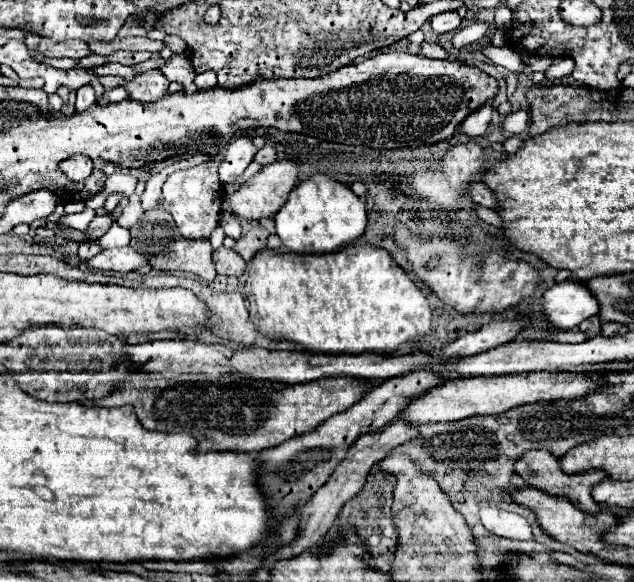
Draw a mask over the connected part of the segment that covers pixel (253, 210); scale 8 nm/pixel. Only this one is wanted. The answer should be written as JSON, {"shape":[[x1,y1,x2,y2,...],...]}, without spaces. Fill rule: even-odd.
{"shape":[[276,160,268,166,264,166,260,172,256,172,236,194,228,196,224,202,230,206,230,210,244,218,244,220,260,220,260,218,270,218,278,212,278,208,282,208,288,200,288,194,292,192,292,188,298,184,298,166,292,160]]}

